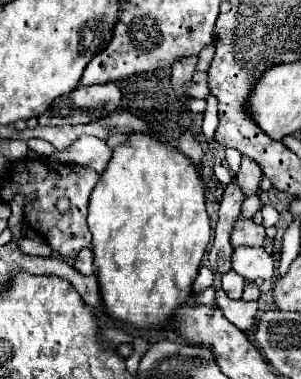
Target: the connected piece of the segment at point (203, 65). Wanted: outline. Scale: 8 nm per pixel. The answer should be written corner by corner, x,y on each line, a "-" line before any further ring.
211,43
211,45
207,45
207,47
199,53
199,65
197,65
197,69
199,69
199,71
207,71
209,65
211,65
213,55
215,55
215,45

